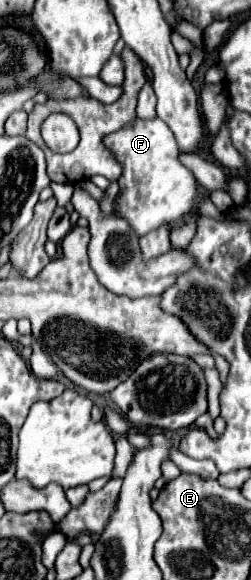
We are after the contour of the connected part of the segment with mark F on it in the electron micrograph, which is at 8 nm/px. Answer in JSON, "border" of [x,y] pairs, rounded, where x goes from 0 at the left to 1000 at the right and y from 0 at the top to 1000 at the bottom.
{"border":[[[542,203],[526,214],[430,231],[414,238],[414,252],[486,283],[454,369],[502,379],[550,407],[574,407],[637,390],[693,390],[725,372],[757,369],[789,355],[781,307],[765,293],[709,276],[717,259],[677,221],[645,207]]]}

